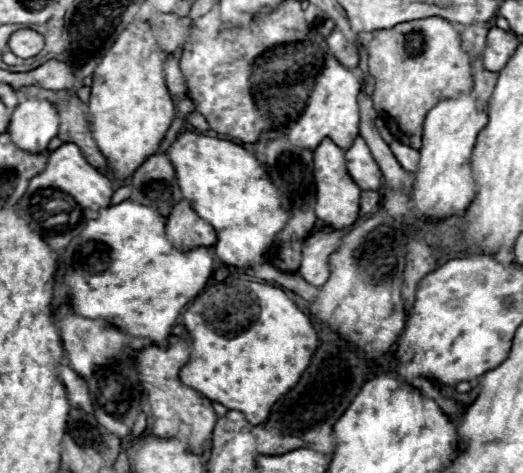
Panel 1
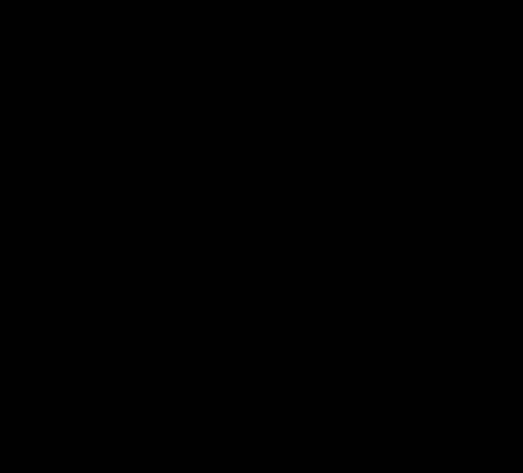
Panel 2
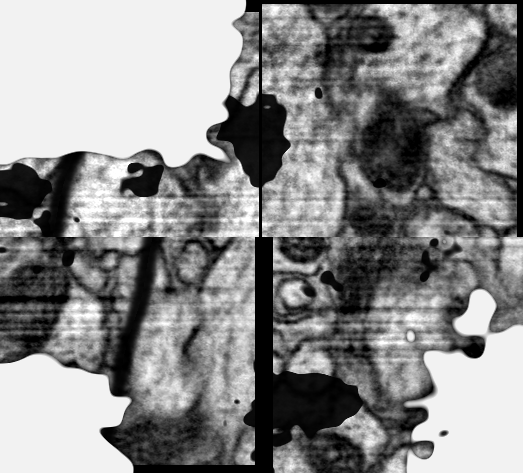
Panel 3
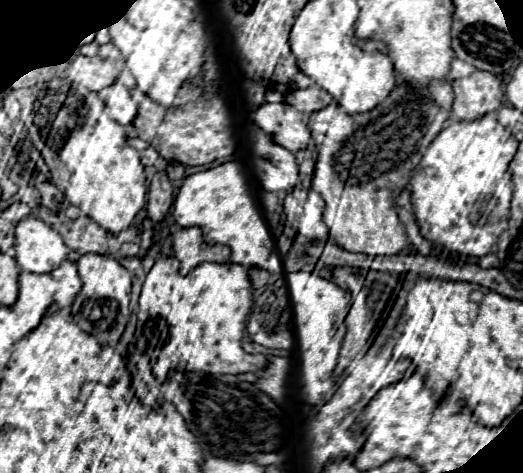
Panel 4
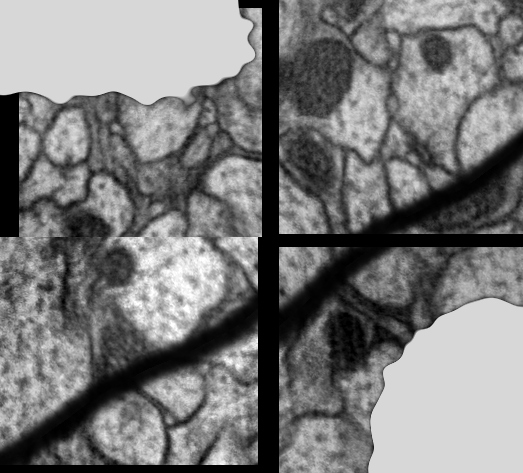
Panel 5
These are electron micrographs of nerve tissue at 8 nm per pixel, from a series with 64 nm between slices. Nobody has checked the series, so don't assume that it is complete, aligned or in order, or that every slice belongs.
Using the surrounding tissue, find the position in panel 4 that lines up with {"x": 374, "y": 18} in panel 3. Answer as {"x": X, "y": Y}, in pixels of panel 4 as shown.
{"x": 148, "y": 319}

